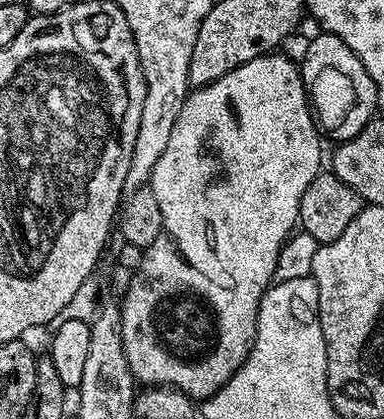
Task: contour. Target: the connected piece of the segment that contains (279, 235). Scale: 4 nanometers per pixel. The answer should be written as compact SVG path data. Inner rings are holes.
M270 54L251 58L251 62L243 62L243 66L235 66L235 70L223 74L223 78L211 82L206 88L190 91L189 97L185 99L185 108L179 110L175 130L171 130L167 150L163 150L162 157L155 164L148 187L152 188L155 198L159 201L159 211L163 213L164 235L167 238L156 240L150 248L144 249L139 266L130 275L129 283L124 289L125 297L120 297L119 300L123 350L127 354L127 366L131 366L134 381L141 383L142 380L142 385L172 386L194 401L207 400L233 377L235 370L239 370L239 366L243 366L253 340L257 337L259 302L269 285L274 283L276 260L279 258L282 245L298 227L303 190L311 186L311 182L323 168L321 164L323 136L315 123L309 95L305 92L305 83L301 77L301 69L296 59L288 60L281 55Z

